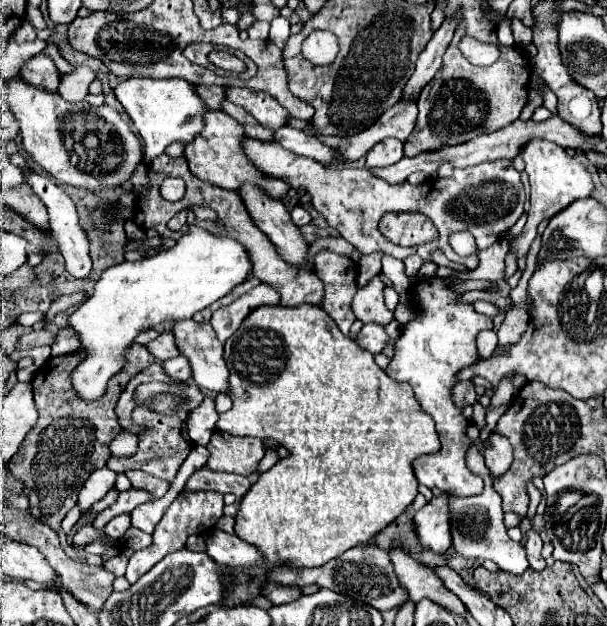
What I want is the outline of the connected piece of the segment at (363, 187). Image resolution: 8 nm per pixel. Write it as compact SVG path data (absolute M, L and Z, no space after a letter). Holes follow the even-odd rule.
M245 138L241 142L241 148L245 156L259 168L265 176L273 176L277 180L283 180L293 190L305 190L311 196L311 204L317 212L321 212L331 228L335 228L347 242L351 242L361 254L371 252L383 252L391 254L399 260L405 260L411 254L419 254L423 260L431 260L431 252L441 248L443 254L463 264L467 270L475 270L479 264L477 256L461 258L453 252L447 238L451 232L457 230L469 230L479 250L489 248L497 238L505 236L505 232L521 218L523 214L523 202L525 202L525 190L519 180L519 172L513 168L511 160L497 160L497 162L485 162L477 164L473 168L455 170L451 178L433 178L431 184L419 184L411 186L409 182L389 186L385 180L373 176L369 170L355 170L349 166L323 166L321 162L305 156L297 156L277 142L261 142L255 138ZM387 212L419 212L425 214L435 228L439 230L439 238L431 240L429 244L419 244L411 248L403 248L387 240L379 232L379 220Z

